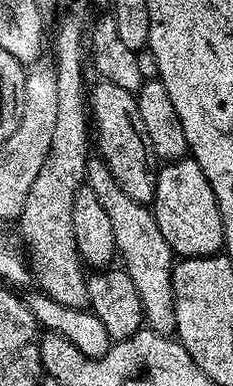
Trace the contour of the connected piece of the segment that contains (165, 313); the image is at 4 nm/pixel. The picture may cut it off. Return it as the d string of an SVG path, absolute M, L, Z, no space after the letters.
M92 158L87 162L85 187L90 188L96 198L100 198L100 206L104 206L104 211L108 214L112 234L116 237L117 259L128 278L132 278L136 294L140 294L145 327L162 336L170 336L176 326L176 306L172 294L172 270L176 254L168 242L164 242L164 234L160 234L160 226L156 226L153 211L147 205L128 198L128 194L120 190L116 178L112 178L112 170L108 170L100 158Z

